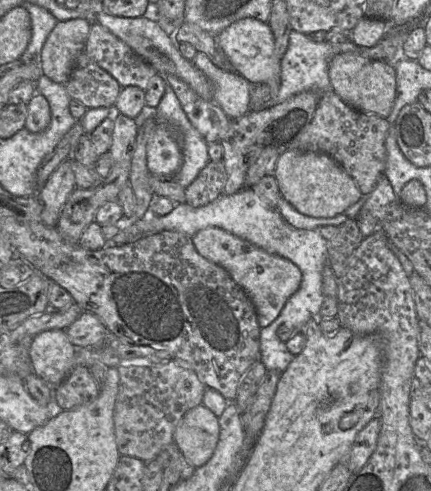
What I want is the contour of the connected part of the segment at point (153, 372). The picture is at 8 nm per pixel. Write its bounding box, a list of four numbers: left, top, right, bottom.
[114,359,206,463]

